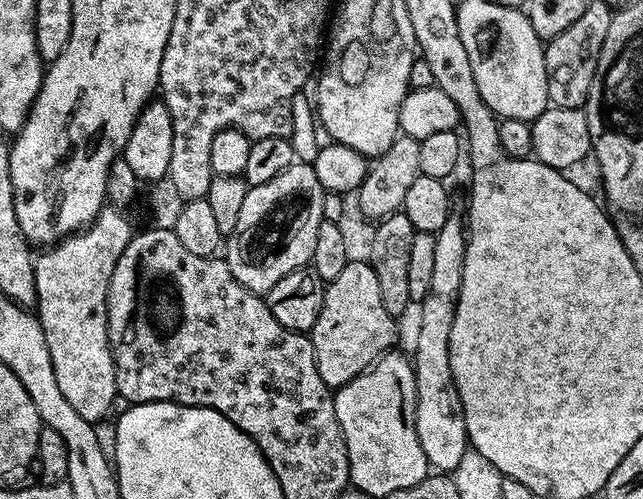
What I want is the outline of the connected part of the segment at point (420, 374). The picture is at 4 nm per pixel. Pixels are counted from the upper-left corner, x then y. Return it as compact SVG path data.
M449 216L446 226L435 233L430 290L426 290L426 298L418 304L420 325L416 328L416 349L410 352L416 383L418 442L422 442L429 465L440 474L451 474L462 462L462 454L470 450L462 398L450 370L450 329L454 327L458 294L462 290L462 266L466 262L466 224L458 216Z

